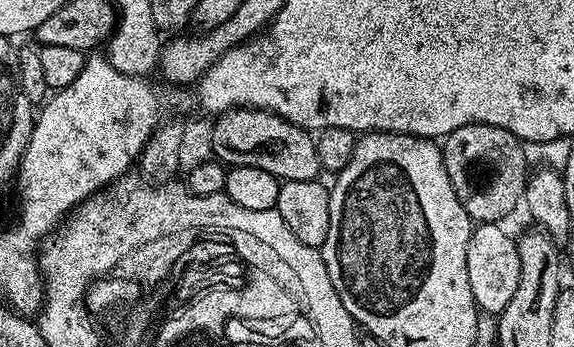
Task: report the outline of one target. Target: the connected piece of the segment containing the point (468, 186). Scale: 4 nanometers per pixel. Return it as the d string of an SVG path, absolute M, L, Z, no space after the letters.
M473 123L445 136L441 144L442 160L448 169L448 181L456 189L460 205L478 223L498 223L505 215L519 210L526 194L528 164L523 140L511 131L487 123Z

